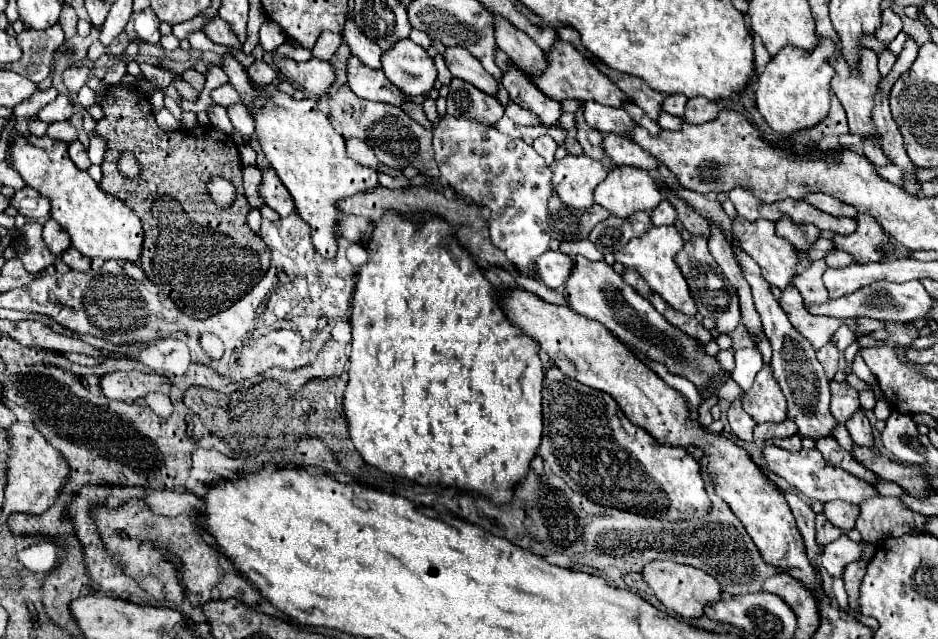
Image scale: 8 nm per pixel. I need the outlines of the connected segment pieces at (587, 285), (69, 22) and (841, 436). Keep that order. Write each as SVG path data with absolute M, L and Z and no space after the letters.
M575 256L573 260L575 268L571 268L571 276L567 278L567 284L563 288L563 296L571 310L601 322L607 330L615 332L627 344L639 348L651 360L665 364L671 374L685 376L695 386L703 386L705 382L717 384L717 392L713 396L717 396L719 400L727 400L727 404L731 404L735 396L739 396L739 386L731 378L727 382L721 380L725 370L721 370L717 360L709 356L695 338L689 338L687 334L671 326L643 296L639 296L629 284L625 284L623 278L605 260L591 262L583 256Z
M63 6L59 22L63 26L63 32L65 32L65 38L67 40L77 34L77 14L75 14L75 10L71 6Z
M839 423L833 430L833 436L839 442L840 446L853 455L853 441L847 431L845 424Z

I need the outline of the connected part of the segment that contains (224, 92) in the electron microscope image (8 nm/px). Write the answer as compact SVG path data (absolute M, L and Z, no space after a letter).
M231 84L213 90L213 92L211 92L211 98L213 98L215 104L221 104L221 106L229 106L229 104L233 104L233 102L243 102L241 96L239 96L239 92L237 92Z

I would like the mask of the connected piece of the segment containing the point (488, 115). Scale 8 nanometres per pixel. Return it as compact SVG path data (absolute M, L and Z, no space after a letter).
M453 78L447 96L447 114L469 116L483 124L495 124L503 116L503 106L485 92L479 92L473 84Z

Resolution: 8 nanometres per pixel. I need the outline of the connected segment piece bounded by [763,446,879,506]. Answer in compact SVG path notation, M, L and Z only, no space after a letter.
M769 446L763 450L765 456L765 468L783 476L787 482L799 488L801 494L805 494L809 500L819 500L819 502L831 502L831 500L843 500L849 504L861 504L865 498L875 498L879 496L877 488L871 486L869 482L845 472L843 468L833 468L829 466L819 450L799 450L799 452L787 452L783 448Z

